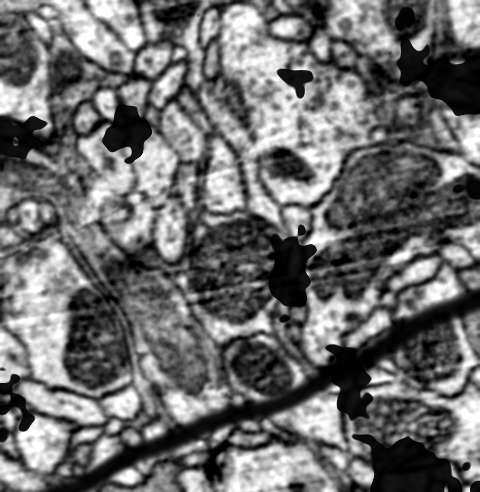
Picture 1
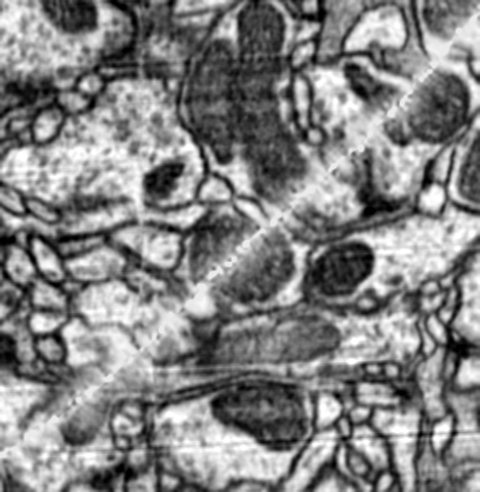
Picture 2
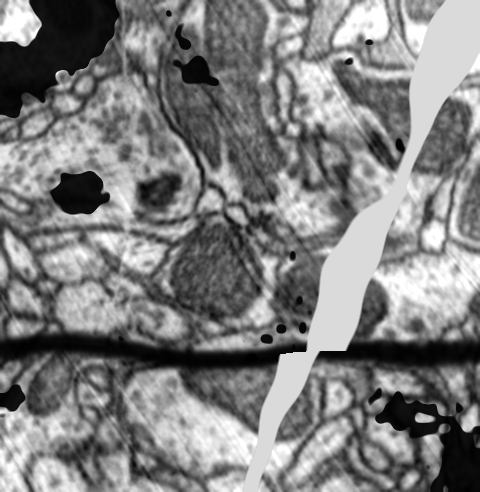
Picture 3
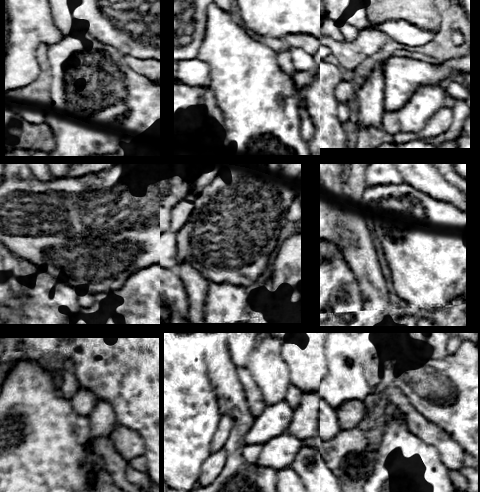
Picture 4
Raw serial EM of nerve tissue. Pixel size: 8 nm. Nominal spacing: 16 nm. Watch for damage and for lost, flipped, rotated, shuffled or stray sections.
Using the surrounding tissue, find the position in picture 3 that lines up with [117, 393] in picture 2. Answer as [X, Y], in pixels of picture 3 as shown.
[81, 361]

